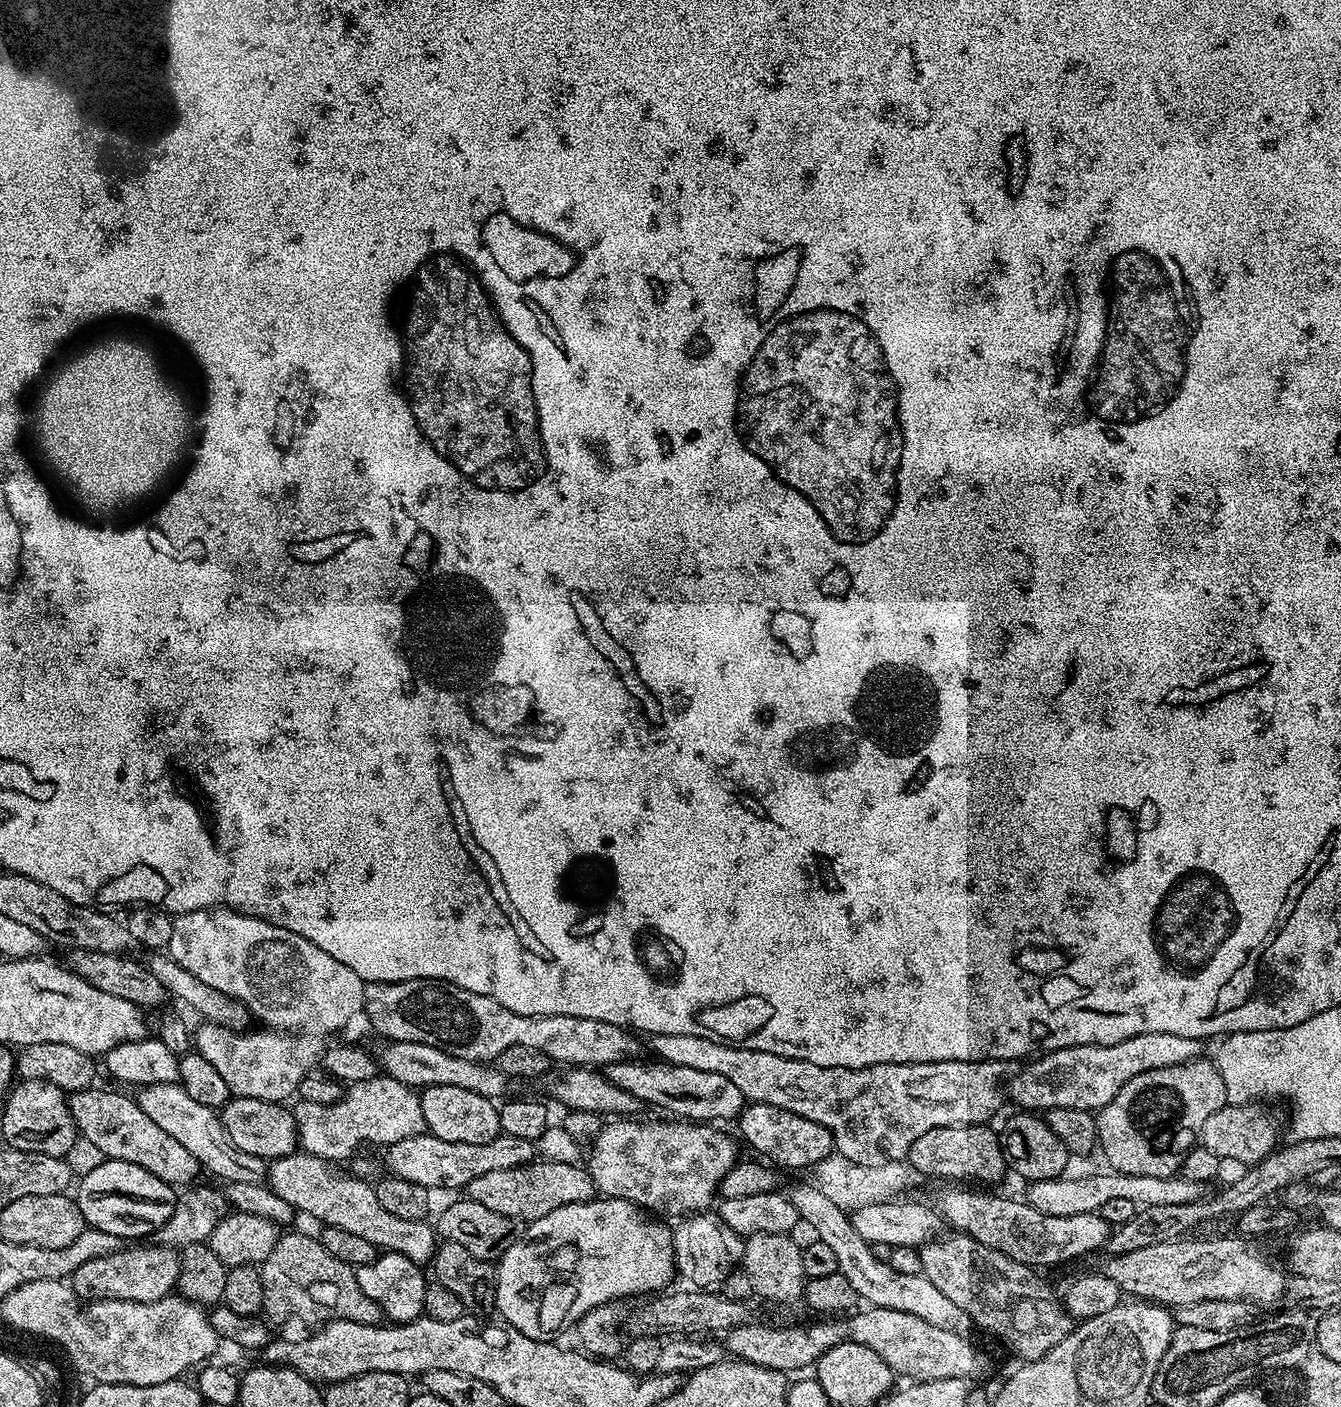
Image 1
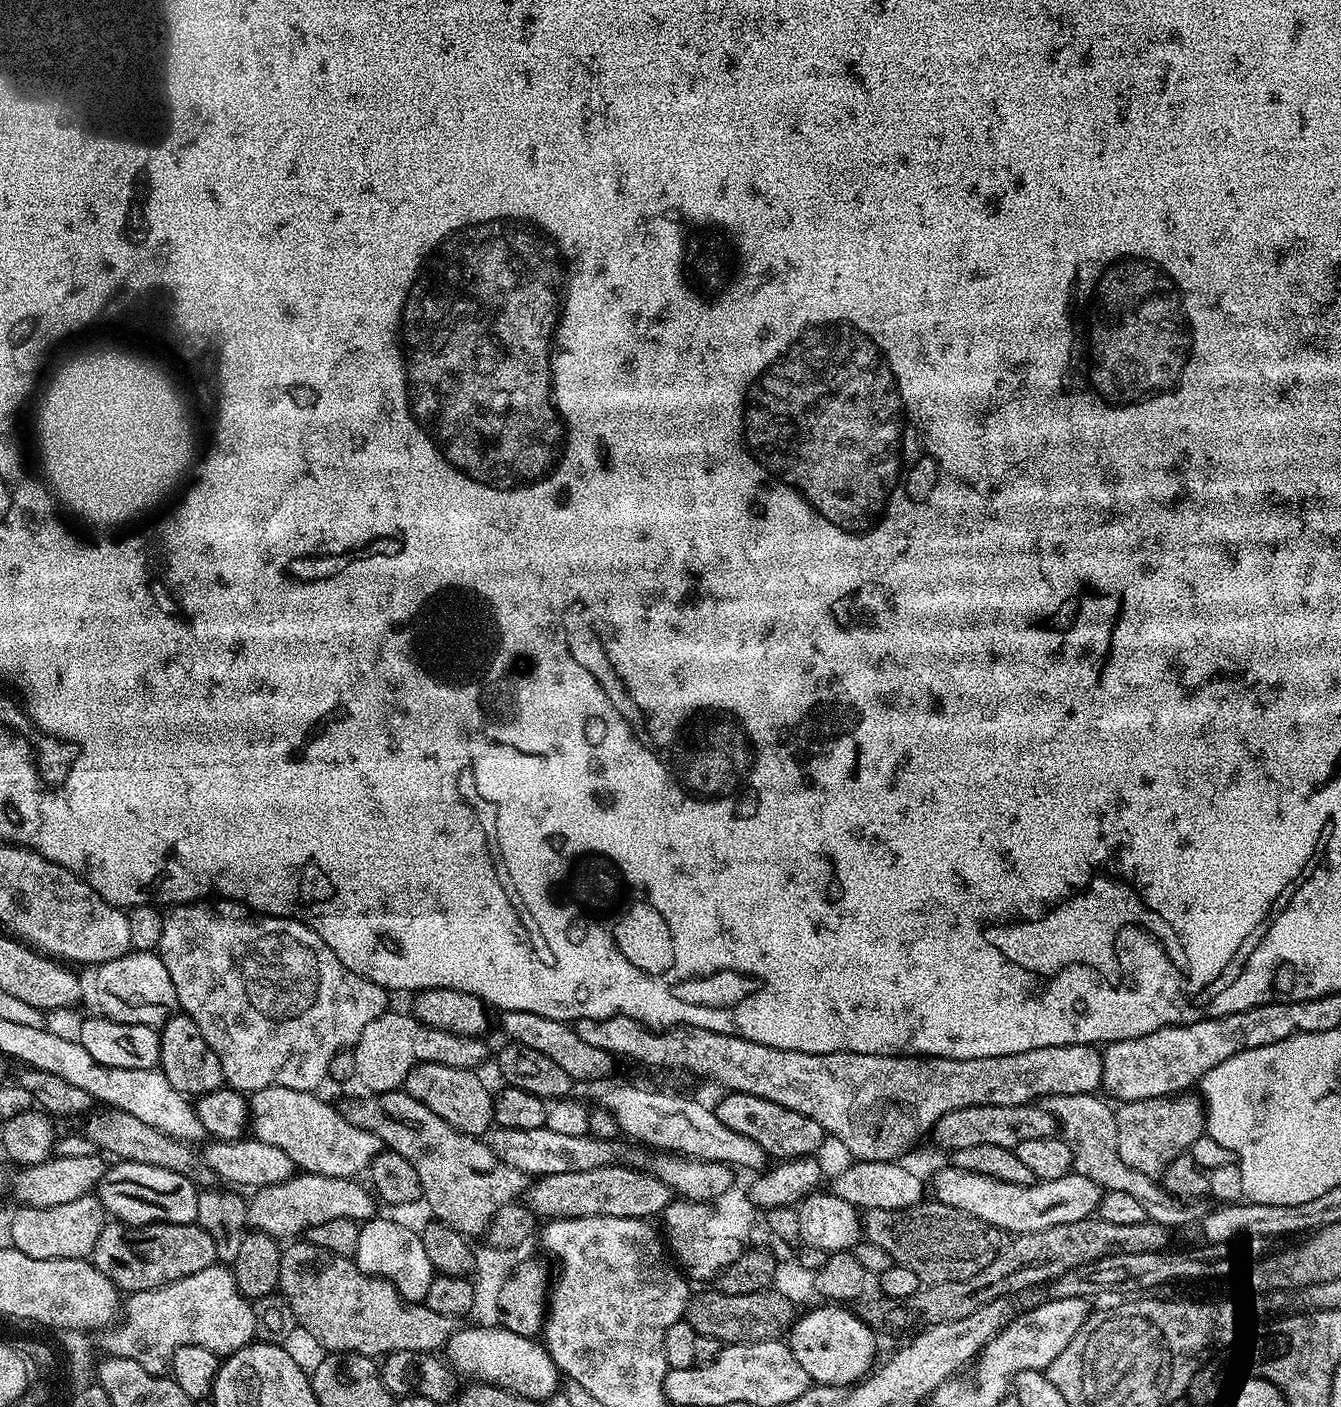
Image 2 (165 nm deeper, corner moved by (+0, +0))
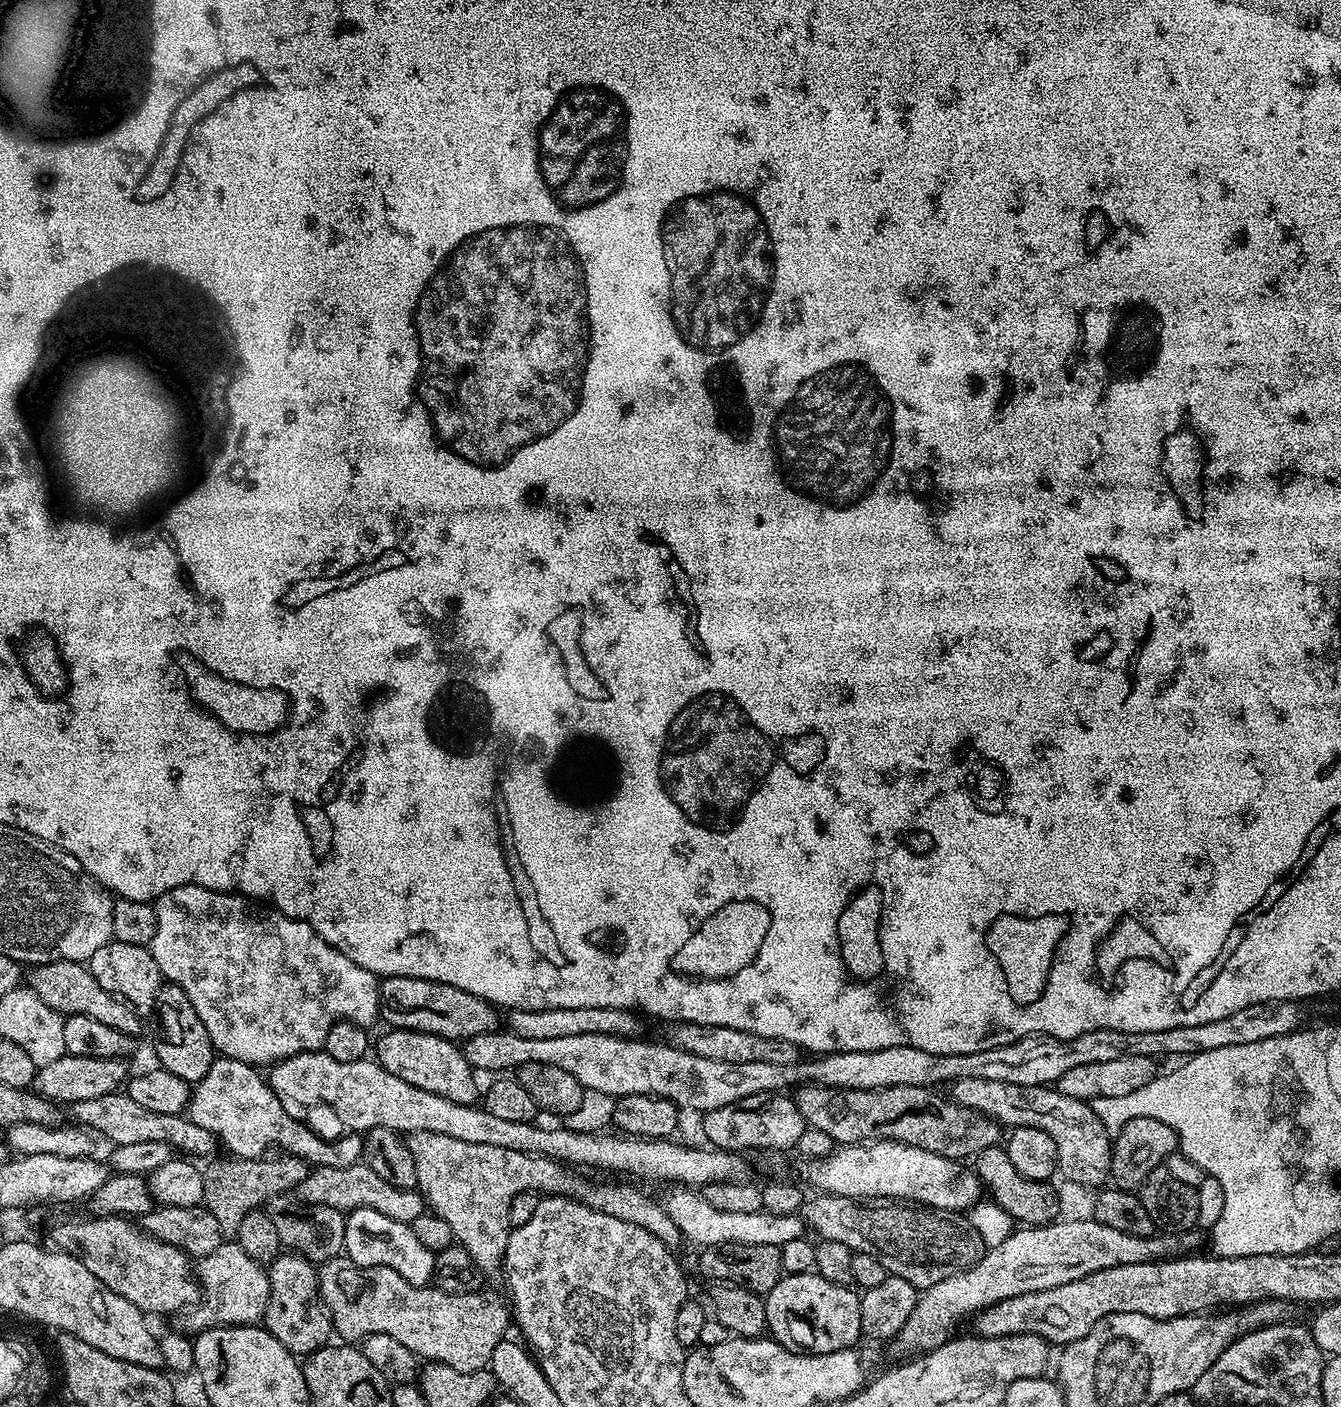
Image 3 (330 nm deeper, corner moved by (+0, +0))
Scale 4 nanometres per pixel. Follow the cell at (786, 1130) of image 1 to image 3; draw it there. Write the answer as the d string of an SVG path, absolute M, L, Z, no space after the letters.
M763 1092L742 1098L730 1106L718 1106L703 1113L704 1136L713 1149L743 1153L743 1148L761 1148L764 1152L784 1152L795 1149L805 1130L804 1119L795 1099L788 1094Z

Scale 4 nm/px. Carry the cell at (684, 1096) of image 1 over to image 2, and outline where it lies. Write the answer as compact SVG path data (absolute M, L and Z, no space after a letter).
M522 1010L500 1012L500 1028L508 1035L507 1039L513 1044L530 1046L530 1050L538 1050L538 1054L546 1054L557 1066L562 1066L566 1074L574 1082L580 1080L600 1080L612 1072L614 1057L609 1052L598 1050L598 1046L589 1046L578 1038L575 1027L571 1023L554 1018L542 1018L542 1014L530 1014Z

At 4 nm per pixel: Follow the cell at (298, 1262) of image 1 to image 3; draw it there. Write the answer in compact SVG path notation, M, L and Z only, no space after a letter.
M329 1260L319 1269L320 1297L332 1318L332 1327L345 1341L390 1334L424 1362L454 1366L463 1372L489 1367L498 1346L509 1335L510 1304L496 1292L446 1292L435 1286L414 1286L386 1266L360 1268L351 1262Z

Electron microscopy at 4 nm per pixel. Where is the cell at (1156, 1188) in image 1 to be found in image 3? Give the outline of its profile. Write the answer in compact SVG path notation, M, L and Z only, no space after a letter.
M893 1140L840 1146L830 1155L809 1159L805 1164L805 1178L816 1190L830 1196L890 1196L958 1213L971 1209L981 1199L982 1185L975 1171L967 1172L955 1160Z

